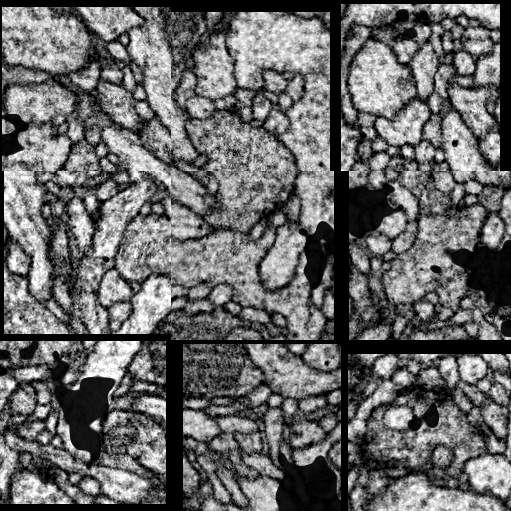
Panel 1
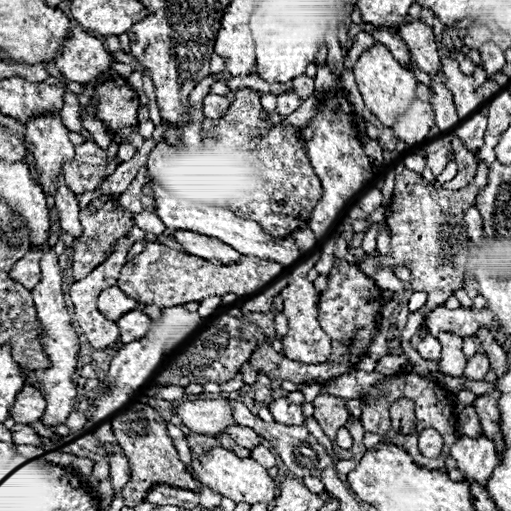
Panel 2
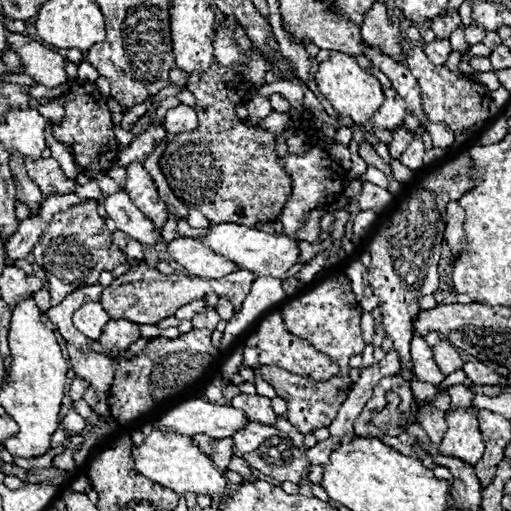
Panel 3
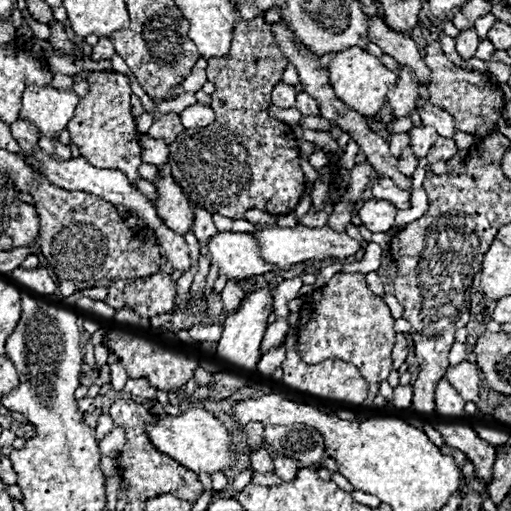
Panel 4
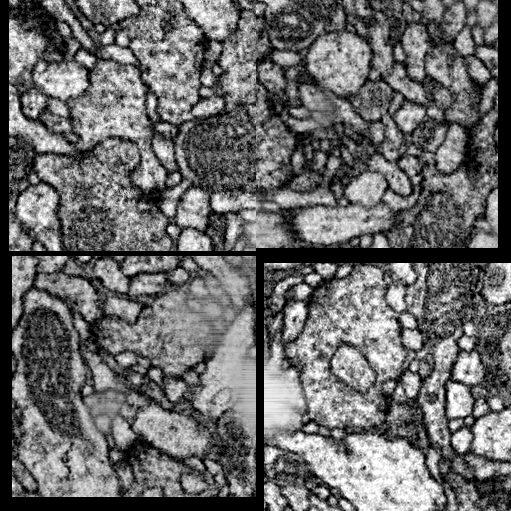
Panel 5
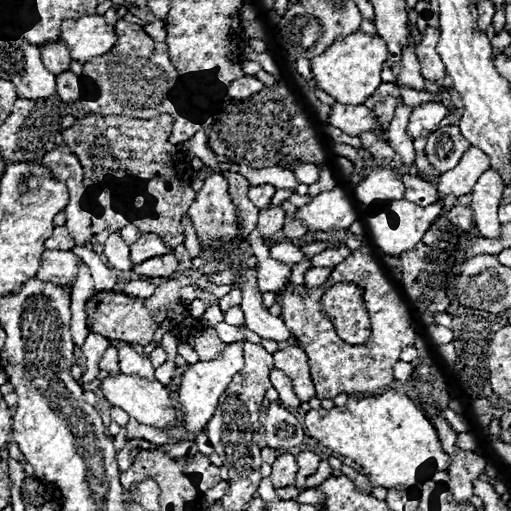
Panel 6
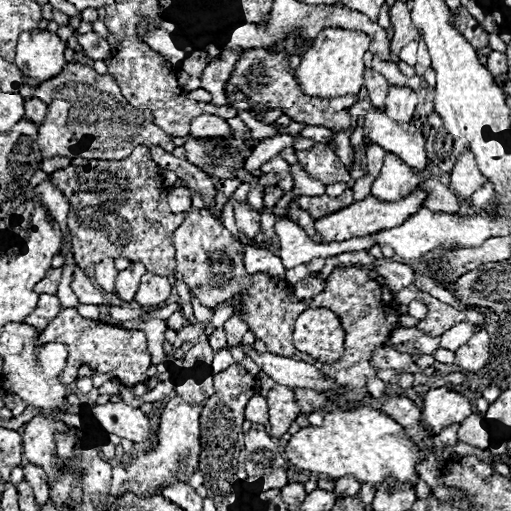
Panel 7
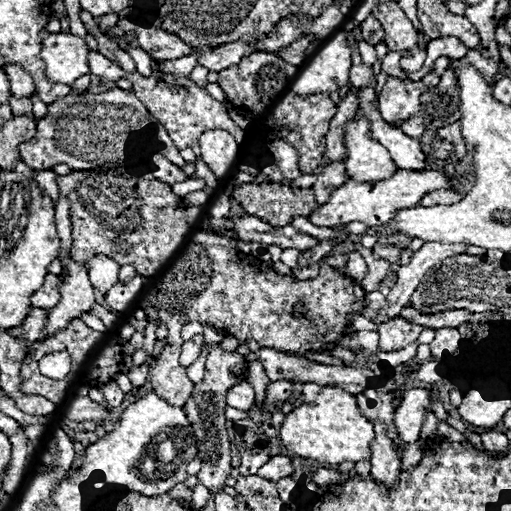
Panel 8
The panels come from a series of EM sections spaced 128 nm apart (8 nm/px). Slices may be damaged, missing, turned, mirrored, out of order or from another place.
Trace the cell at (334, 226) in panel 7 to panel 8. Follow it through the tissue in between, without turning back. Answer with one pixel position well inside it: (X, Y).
(373, 204)

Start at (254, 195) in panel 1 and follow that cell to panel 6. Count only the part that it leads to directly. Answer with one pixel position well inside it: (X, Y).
(276, 127)

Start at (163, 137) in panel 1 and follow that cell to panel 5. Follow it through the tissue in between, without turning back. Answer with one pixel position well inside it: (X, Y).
(194, 208)

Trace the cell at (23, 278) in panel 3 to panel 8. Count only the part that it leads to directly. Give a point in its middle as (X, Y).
(50, 295)

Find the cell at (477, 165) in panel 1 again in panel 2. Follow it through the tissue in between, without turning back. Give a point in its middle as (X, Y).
(446, 117)

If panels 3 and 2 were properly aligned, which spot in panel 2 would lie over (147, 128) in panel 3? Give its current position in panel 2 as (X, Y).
(177, 118)

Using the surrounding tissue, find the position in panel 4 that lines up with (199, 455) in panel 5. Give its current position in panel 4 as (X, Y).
(193, 454)

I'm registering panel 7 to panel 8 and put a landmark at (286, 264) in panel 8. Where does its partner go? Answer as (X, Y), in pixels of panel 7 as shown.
(305, 277)

